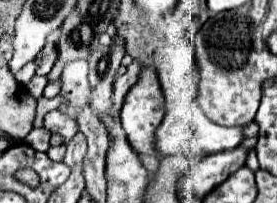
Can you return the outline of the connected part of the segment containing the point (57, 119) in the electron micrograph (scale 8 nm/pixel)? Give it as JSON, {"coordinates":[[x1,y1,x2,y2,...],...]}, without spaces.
{"coordinates":[[51,111,45,115,45,127,53,133,59,133,63,137,63,143,67,145,67,141,71,141,71,137,77,133,77,121,71,119,69,115,61,113,61,111]]}

